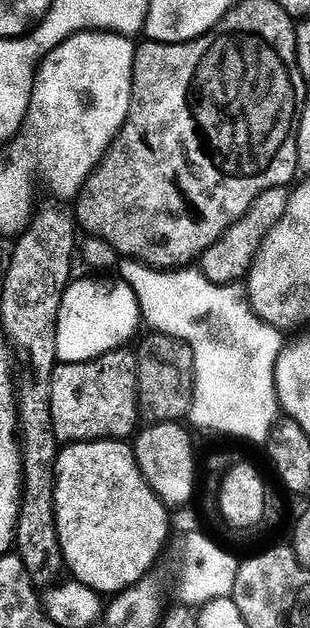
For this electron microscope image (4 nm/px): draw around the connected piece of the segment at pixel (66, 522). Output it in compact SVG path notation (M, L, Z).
M98 439L96 443L62 446L61 454L57 456L55 509L61 552L68 574L73 574L70 576L76 582L87 585L102 597L125 592L152 572L153 562L160 557L169 539L170 512L143 477L137 464L136 450L125 441Z

